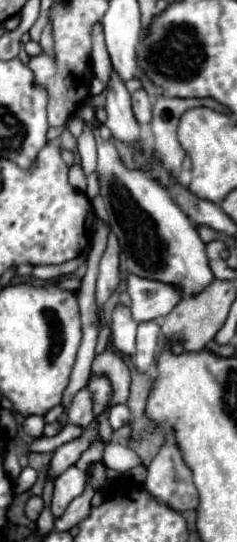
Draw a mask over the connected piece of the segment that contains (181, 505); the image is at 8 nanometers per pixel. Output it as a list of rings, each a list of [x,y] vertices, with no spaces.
[[[173,430],[167,432],[165,444],[161,446],[153,462],[147,466],[145,488],[159,502],[165,502],[177,512],[195,510],[199,504],[193,476],[181,456],[181,450],[177,448]]]

